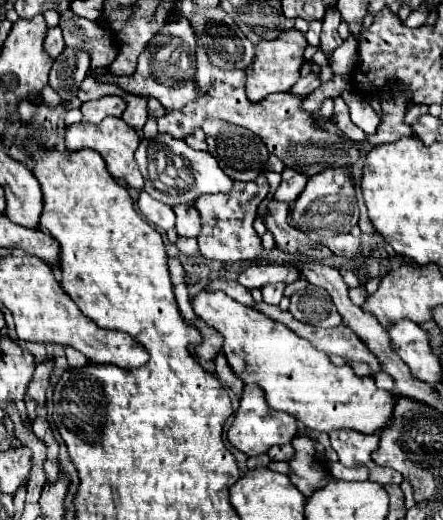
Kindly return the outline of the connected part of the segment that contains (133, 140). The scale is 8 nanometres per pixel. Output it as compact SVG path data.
M104 118L100 124L78 122L78 124L66 126L66 148L68 148L68 150L78 152L78 150L82 150L82 148L90 148L90 150L100 152L102 158L106 160L108 172L110 172L116 180L120 180L120 182L124 182L124 184L128 184L128 186L132 186L132 188L142 190L142 188L144 188L144 178L142 178L142 174L140 174L140 170L138 170L138 164L136 164L136 160L134 160L134 152L136 152L138 144L140 144L138 132L136 132L134 128L130 128L130 126L128 126L124 120L120 120L120 118Z

